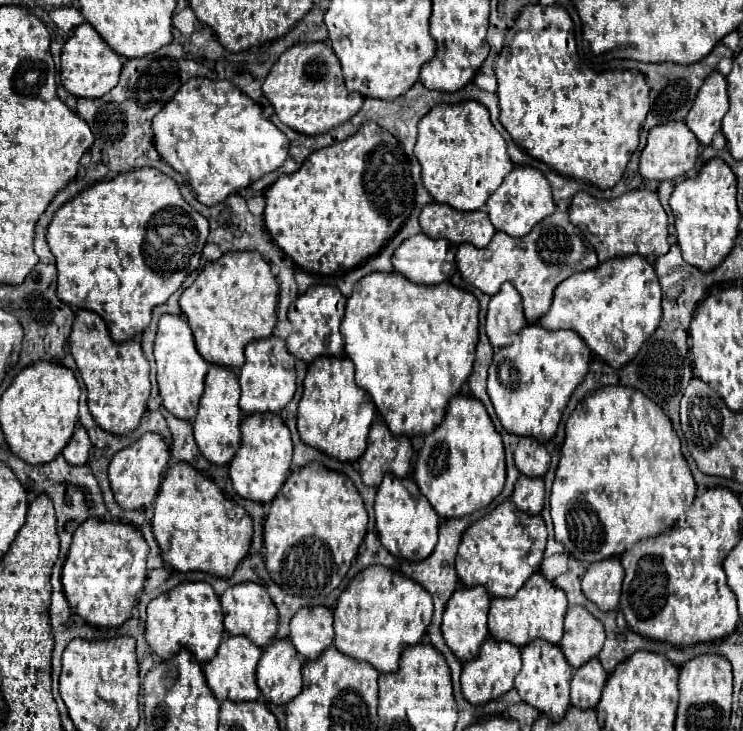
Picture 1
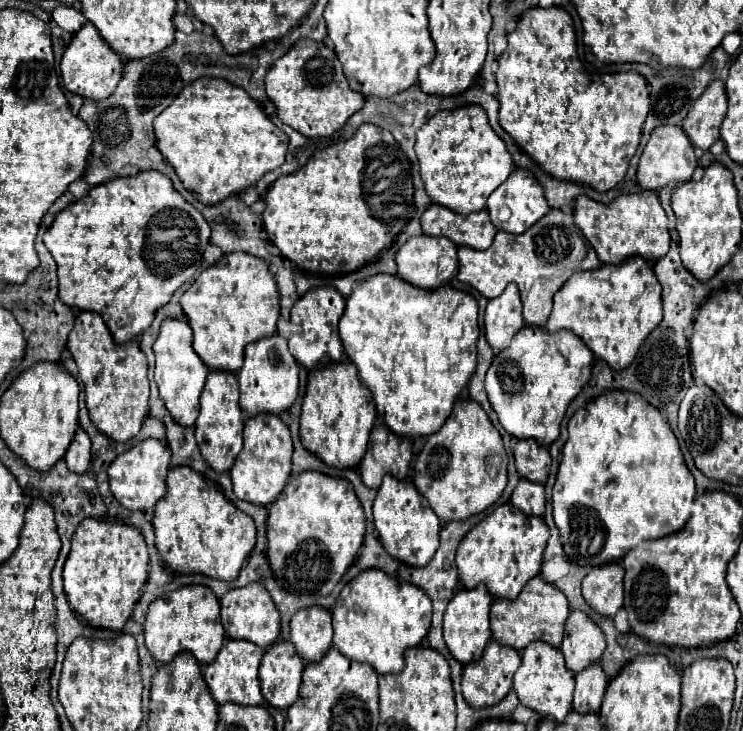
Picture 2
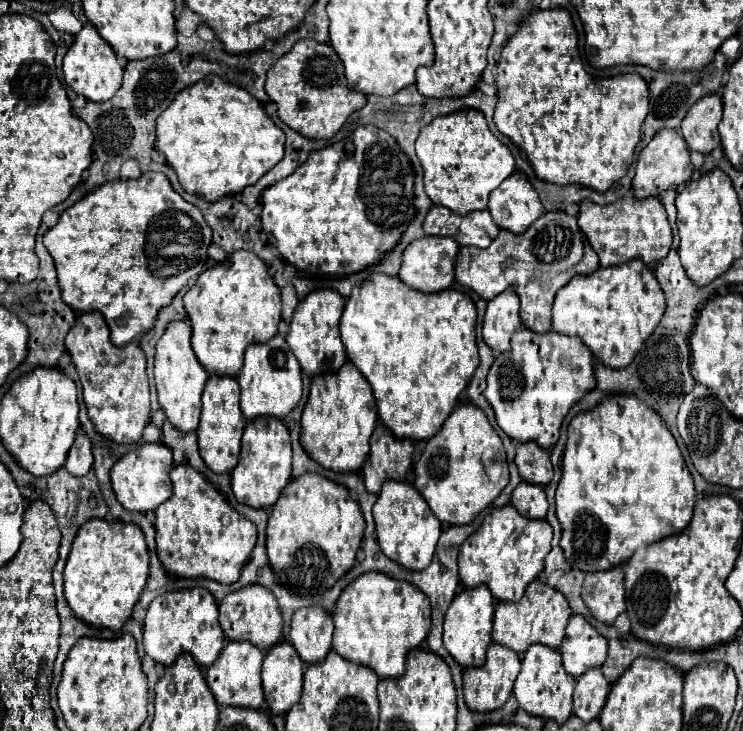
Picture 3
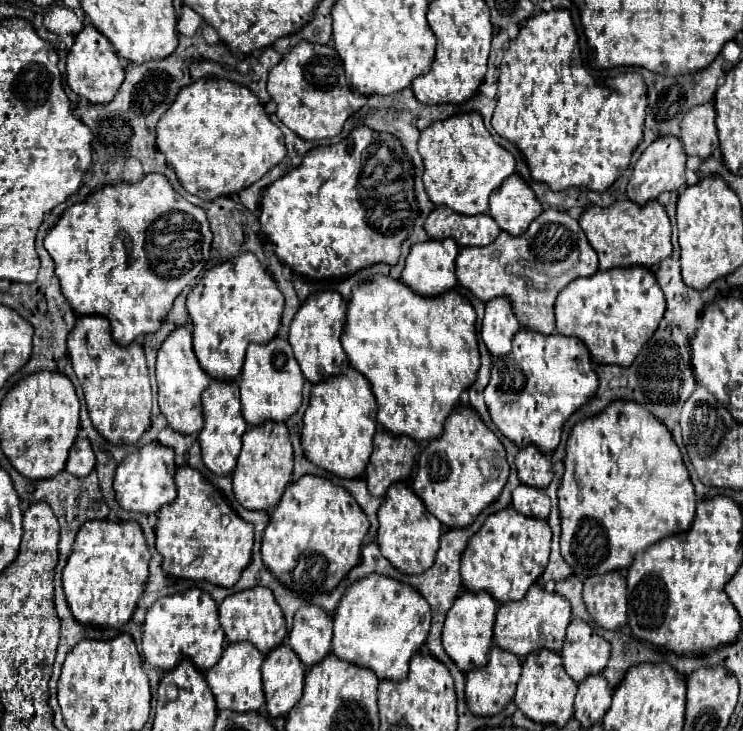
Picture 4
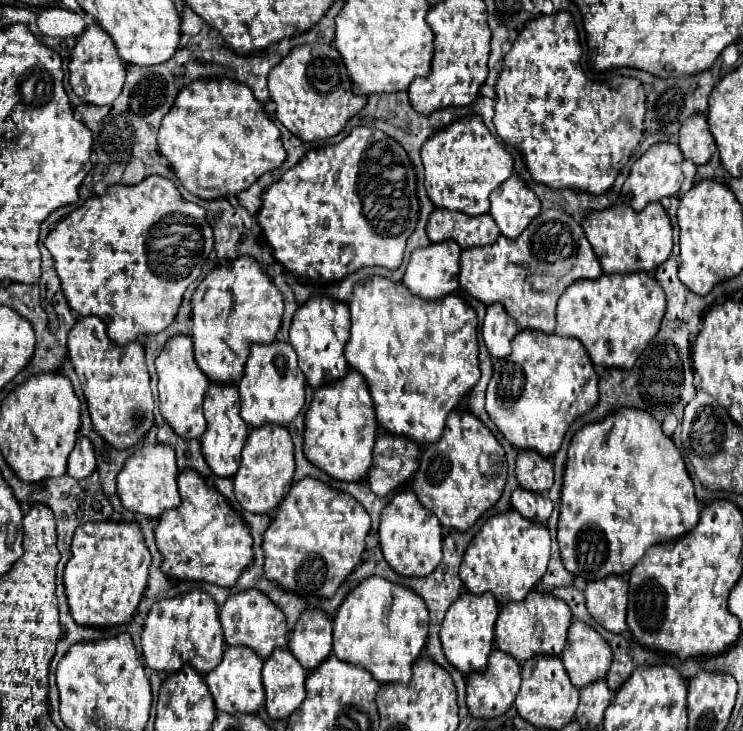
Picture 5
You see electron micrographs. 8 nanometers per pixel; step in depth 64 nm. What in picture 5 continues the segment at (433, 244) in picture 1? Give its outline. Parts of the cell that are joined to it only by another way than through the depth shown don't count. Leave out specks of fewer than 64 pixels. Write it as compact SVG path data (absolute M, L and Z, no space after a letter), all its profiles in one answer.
M446 240L412 252L402 282L420 298L442 298L458 288L458 260L462 248Z

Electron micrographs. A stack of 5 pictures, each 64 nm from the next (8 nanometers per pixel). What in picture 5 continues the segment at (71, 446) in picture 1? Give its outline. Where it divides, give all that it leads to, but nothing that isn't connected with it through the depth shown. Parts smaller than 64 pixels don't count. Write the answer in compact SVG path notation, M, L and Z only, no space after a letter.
M78 436L74 450L68 456L68 474L76 480L90 476L96 470L96 456L92 442L86 436Z

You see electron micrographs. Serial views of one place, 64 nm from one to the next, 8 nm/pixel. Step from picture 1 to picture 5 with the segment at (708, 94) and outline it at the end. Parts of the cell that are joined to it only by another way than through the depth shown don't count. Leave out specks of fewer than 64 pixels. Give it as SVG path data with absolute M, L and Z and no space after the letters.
M696 112L682 122L678 146L684 158L694 160L696 164L706 164L712 158L712 154L716 152L716 140L710 134L708 118L704 112Z

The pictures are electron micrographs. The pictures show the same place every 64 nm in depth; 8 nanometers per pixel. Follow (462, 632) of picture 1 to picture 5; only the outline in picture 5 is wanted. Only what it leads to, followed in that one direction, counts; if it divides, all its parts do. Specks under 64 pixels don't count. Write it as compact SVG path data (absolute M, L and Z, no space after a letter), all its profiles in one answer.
M490 592L480 596L476 594L462 594L446 612L446 618L440 628L440 640L448 662L460 670L462 674L484 672L488 664L488 656L494 650L494 622L498 616L498 602Z

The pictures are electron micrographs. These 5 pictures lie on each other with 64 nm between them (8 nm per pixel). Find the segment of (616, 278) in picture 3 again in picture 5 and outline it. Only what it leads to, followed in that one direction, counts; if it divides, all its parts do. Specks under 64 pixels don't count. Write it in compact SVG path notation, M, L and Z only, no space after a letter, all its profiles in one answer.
M646 272L602 274L596 280L576 280L564 290L556 308L556 334L578 338L594 366L632 368L640 352L658 332L664 310L664 292Z

